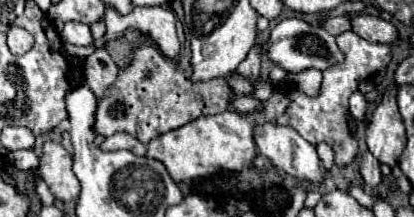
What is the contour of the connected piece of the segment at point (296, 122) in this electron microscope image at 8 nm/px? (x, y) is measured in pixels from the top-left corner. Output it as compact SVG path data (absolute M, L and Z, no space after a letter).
M345 31L345 33L337 35L337 45L345 53L345 63L337 65L337 67L331 67L323 73L321 95L319 97L307 97L305 93L285 85L283 89L289 95L291 105L277 119L277 123L293 127L311 145L317 145L321 141L329 143L335 151L335 163L339 167L343 167L343 165L351 163L353 157L357 155L357 141L349 135L349 127L347 127L347 117L349 117L347 101L349 101L351 93L357 91L357 83L361 79L371 79L375 73L379 73L381 69L387 67L387 63L391 61L391 49L389 49L389 45L383 45L383 43L371 43L371 41L359 37L353 31Z

